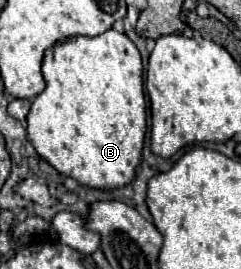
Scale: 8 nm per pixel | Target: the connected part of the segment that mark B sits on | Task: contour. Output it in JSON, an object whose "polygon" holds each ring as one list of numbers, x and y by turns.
{"polygon":[[108,29,98,37,72,37,46,49,42,59,42,75,46,89,32,101,28,121,28,139,38,155,42,155,58,173,96,189,124,187,134,179,136,165,142,157,146,135,146,99,142,83,142,61,136,45,116,29]]}

